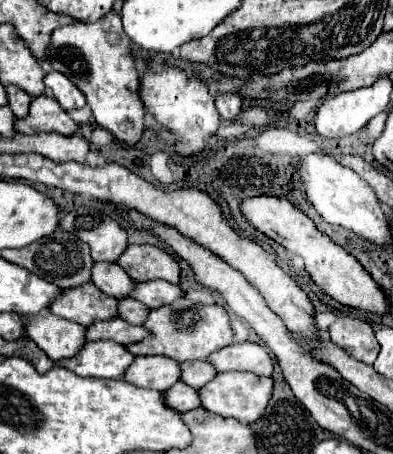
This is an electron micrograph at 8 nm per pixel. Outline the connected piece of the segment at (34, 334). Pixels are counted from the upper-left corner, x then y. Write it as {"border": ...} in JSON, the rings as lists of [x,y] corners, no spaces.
{"border":[[[55,314],[25,316],[27,336],[53,360],[71,358],[85,344],[85,328],[77,322],[63,320]]]}

